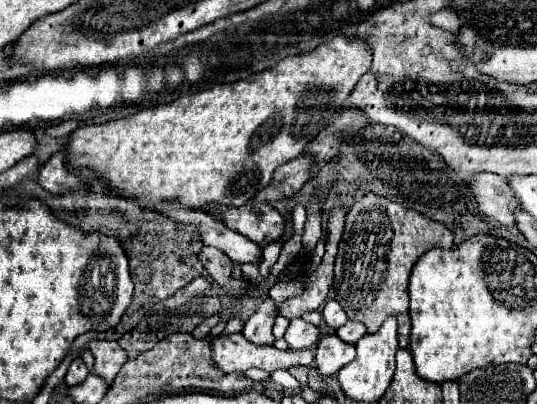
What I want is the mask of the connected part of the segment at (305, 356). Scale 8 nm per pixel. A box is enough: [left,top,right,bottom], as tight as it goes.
[212,333,314,373]

